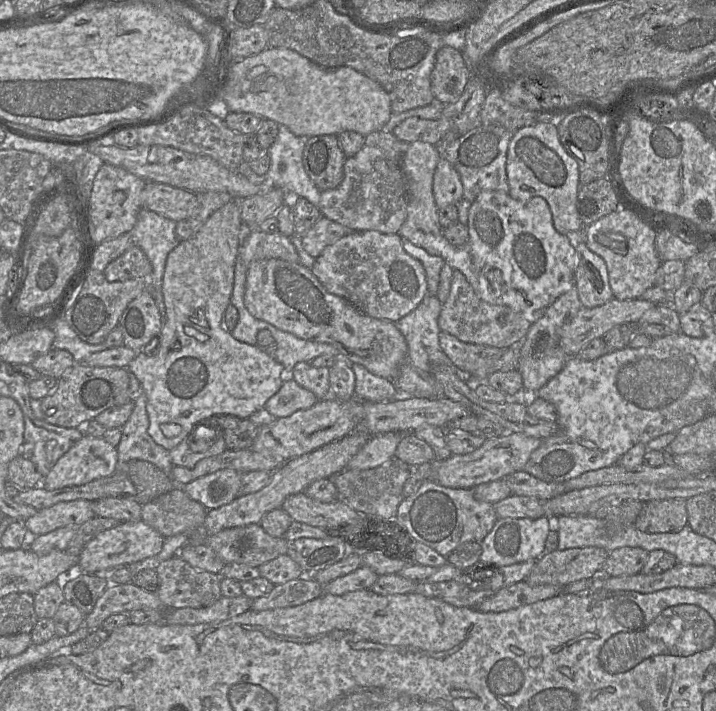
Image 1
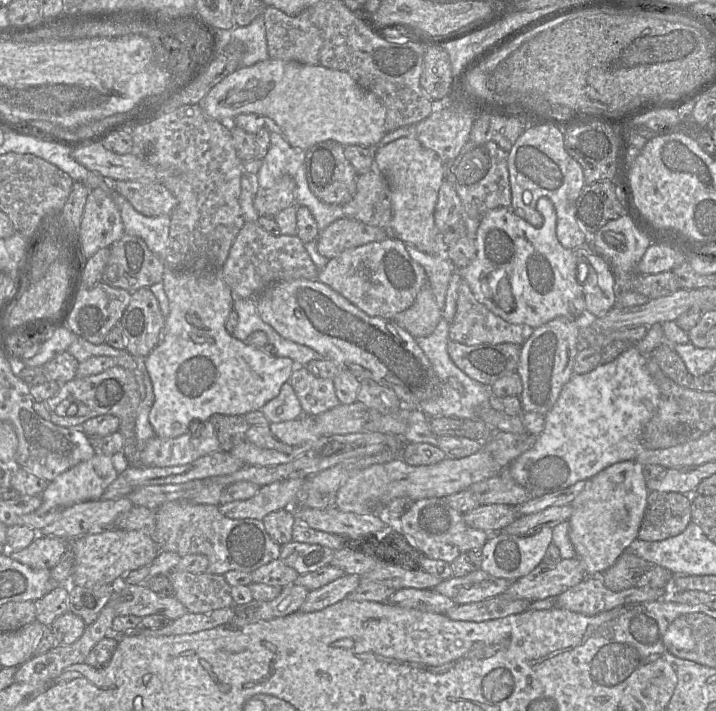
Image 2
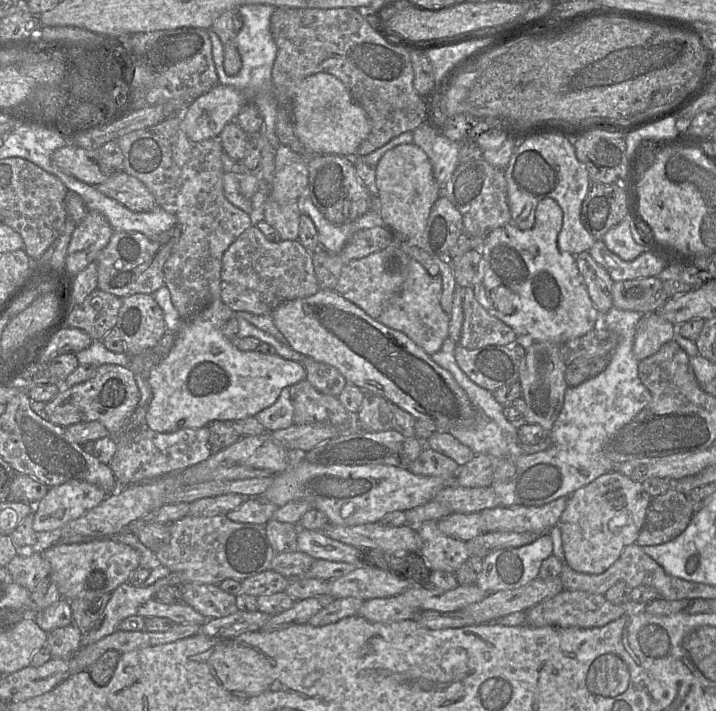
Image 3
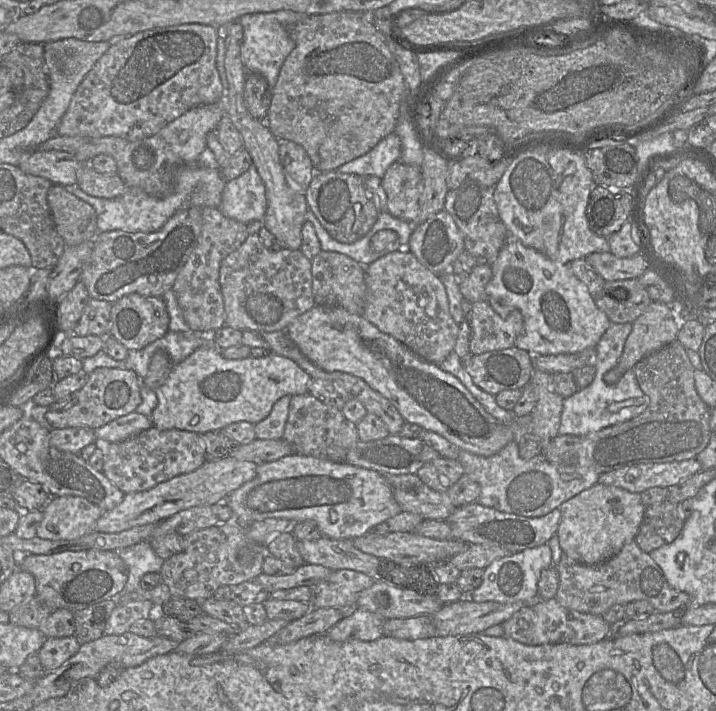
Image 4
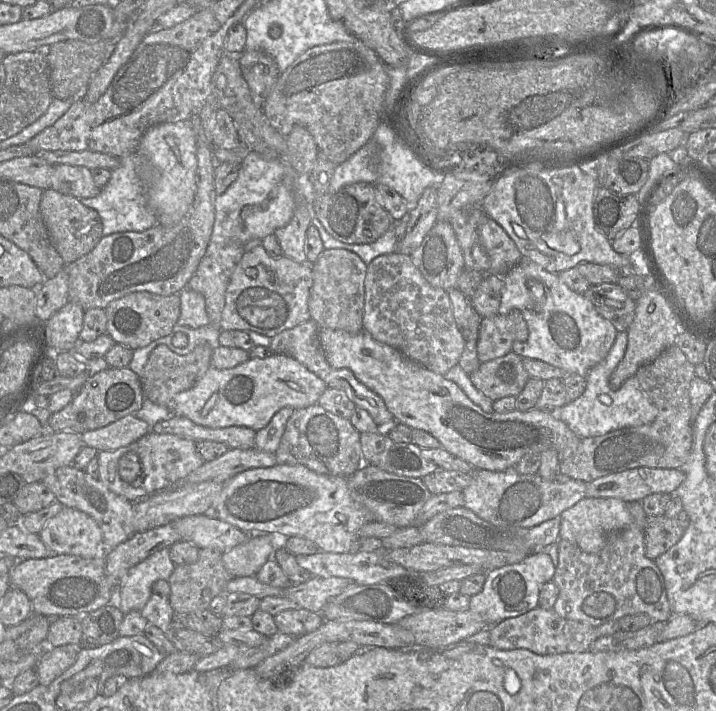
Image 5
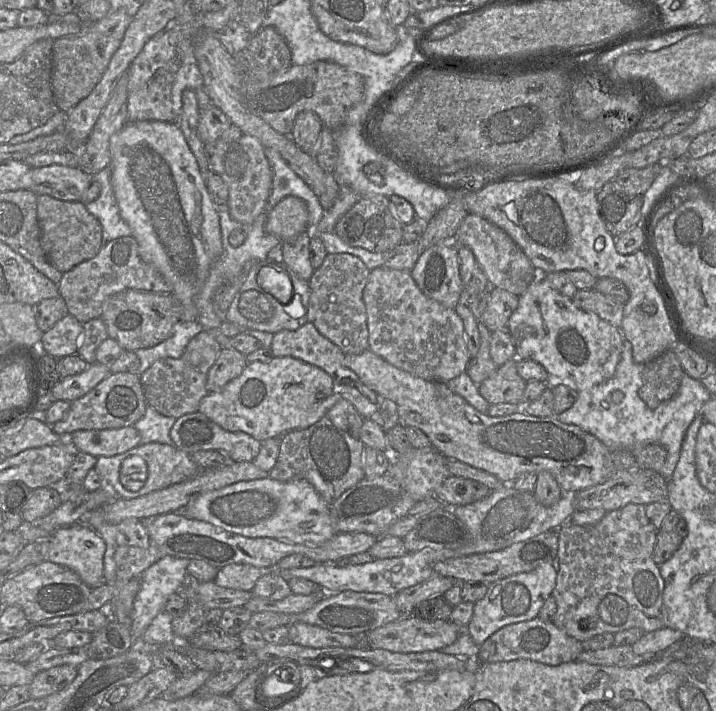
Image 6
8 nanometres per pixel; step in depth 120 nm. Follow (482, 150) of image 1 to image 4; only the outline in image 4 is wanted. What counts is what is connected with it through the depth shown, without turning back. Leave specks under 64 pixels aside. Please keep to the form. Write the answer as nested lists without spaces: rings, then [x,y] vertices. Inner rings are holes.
[[[466,180],[456,189],[448,190],[444,210],[454,219],[462,233],[464,248],[480,260],[491,264],[509,237],[509,231],[500,218],[494,200],[495,187],[483,186],[475,181]]]

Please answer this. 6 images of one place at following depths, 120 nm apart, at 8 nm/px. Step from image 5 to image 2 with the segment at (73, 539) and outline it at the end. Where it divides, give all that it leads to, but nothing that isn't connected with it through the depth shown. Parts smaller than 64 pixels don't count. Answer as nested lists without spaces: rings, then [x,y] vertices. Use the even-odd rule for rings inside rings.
[[[96,453],[89,460],[79,463],[50,481],[41,494],[41,506],[29,514],[20,516],[15,520],[15,524],[24,524],[35,531],[40,531],[53,523],[64,509],[88,500],[101,499],[106,488],[117,478],[118,474],[111,457]]]

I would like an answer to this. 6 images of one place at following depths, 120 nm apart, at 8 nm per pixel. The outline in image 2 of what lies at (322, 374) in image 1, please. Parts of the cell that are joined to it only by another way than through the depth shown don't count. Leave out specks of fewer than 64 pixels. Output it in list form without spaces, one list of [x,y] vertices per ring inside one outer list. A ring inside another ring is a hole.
[[[305,367],[297,368],[289,379],[304,415],[315,417],[340,405],[334,380],[318,378]]]

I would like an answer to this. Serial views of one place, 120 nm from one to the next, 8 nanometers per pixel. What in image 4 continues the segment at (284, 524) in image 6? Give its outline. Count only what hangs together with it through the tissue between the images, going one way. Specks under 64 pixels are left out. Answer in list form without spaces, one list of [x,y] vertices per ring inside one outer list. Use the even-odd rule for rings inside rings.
[[[290,454],[278,460],[257,464],[255,477],[231,492],[223,501],[235,517],[256,522],[267,518],[284,518],[294,522],[313,520],[323,536],[335,540],[352,540],[402,512],[385,475],[374,470],[336,463],[312,456]]]

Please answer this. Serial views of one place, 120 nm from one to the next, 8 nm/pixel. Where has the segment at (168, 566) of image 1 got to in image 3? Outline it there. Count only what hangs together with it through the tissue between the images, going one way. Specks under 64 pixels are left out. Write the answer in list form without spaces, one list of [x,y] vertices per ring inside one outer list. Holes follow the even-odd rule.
[[[183,583],[181,592],[188,604],[208,619],[221,618],[238,611],[236,596],[216,584]]]

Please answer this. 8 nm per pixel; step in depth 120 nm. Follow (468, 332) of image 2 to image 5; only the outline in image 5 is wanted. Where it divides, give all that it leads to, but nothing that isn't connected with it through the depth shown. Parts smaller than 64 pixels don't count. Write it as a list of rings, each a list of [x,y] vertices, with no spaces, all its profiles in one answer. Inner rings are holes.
[[[518,309],[506,315],[481,319],[477,340],[477,355],[481,363],[502,357],[512,351],[514,341],[525,341],[528,327]]]

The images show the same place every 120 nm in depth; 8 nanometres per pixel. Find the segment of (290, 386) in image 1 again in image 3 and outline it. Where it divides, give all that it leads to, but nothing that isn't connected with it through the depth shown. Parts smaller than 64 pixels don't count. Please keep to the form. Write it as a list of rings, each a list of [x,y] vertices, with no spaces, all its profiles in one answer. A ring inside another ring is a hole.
[[[285,387],[274,404],[260,411],[254,417],[264,426],[266,432],[288,428],[293,424],[294,407],[290,399],[290,387]]]

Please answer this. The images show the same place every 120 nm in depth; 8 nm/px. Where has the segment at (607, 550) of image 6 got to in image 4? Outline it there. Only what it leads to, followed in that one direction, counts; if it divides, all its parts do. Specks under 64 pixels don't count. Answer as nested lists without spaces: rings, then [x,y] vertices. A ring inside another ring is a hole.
[[[634,540],[625,544],[610,559],[596,565],[577,563],[563,553],[556,569],[559,586],[554,598],[563,607],[580,613],[601,616],[613,605],[626,605],[637,600],[647,601],[655,612],[660,613],[688,607],[691,603],[687,593],[675,590],[668,584],[660,567]]]

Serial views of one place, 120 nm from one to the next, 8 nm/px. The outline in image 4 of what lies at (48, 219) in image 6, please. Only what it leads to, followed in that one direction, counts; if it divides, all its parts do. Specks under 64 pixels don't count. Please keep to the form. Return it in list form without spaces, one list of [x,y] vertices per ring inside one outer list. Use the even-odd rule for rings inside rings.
[[[52,185],[47,201],[56,230],[66,246],[93,240],[99,233],[95,209],[68,192],[64,186]]]

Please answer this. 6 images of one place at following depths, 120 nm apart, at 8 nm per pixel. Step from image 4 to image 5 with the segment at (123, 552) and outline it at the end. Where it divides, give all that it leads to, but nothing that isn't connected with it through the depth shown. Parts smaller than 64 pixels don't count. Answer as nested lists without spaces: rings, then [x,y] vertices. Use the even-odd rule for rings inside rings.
[[[169,548],[155,551],[145,560],[131,567],[120,579],[118,588],[121,593],[120,611],[127,614],[132,610],[141,611],[152,595],[152,585],[157,580],[168,580],[172,574],[175,564],[169,556]]]

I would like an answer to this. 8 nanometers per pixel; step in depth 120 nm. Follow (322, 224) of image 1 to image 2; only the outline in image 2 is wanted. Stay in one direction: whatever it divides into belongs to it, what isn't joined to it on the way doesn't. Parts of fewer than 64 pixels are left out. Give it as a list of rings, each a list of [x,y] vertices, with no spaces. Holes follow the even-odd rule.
[[[341,218],[319,232],[316,239],[317,251],[320,255],[331,259],[346,249],[383,241],[389,234],[386,230],[376,226]]]

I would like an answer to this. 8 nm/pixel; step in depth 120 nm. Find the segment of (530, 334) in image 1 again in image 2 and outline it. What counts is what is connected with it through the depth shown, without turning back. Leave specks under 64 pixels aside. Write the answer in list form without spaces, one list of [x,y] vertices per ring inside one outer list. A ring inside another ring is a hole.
[[[555,318],[533,329],[531,336],[521,345],[516,371],[523,385],[520,399],[524,412],[536,412],[545,416],[556,403],[563,386],[574,374],[573,366],[578,353],[577,340],[583,320]]]

